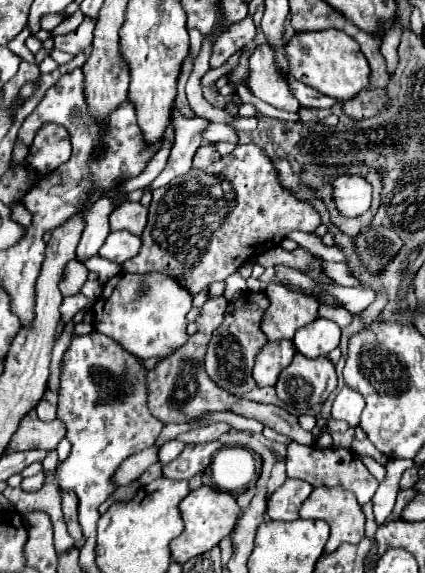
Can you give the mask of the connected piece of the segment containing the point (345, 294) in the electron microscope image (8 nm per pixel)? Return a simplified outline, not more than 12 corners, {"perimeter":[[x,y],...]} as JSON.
{"perimeter":[[337,284],[321,287],[353,315],[376,298],[374,290]]}

